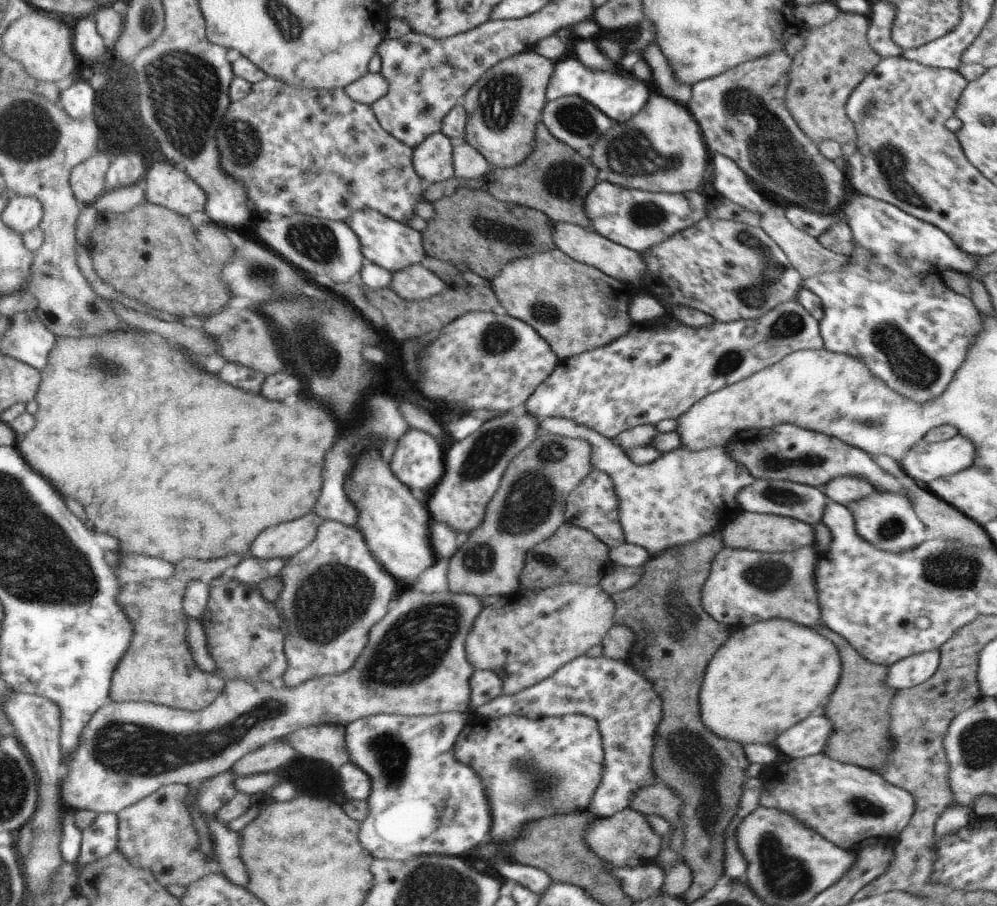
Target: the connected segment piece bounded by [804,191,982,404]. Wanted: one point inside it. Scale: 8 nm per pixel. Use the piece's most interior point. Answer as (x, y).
(891, 308)

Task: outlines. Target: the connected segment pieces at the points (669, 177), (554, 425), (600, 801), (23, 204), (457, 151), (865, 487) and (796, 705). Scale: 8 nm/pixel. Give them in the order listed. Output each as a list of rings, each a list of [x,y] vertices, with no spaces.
[[[653,84],[650,100],[638,112],[637,118],[614,124],[606,136],[583,153],[612,184],[666,194],[704,193],[704,184],[711,181],[711,161],[715,154],[706,144],[705,132],[694,119],[694,114],[684,110],[676,100],[656,92]]]
[[[540,418],[542,429],[552,435],[586,440],[593,448],[592,462],[594,468],[603,471],[614,484],[614,492],[618,496],[618,516],[625,542],[642,546],[649,550],[651,557],[660,552],[666,552],[670,548],[682,546],[682,544],[694,544],[702,539],[702,536],[710,535],[722,529],[735,515],[743,512],[737,502],[737,496],[754,483],[753,474],[734,460],[724,447],[712,447],[702,452],[692,452],[688,448],[676,448],[670,452],[662,453],[662,458],[654,460],[650,464],[634,464],[630,456],[618,446],[615,439],[600,435],[590,428],[584,428],[572,420],[564,418]]]
[[[602,656],[578,657],[562,667],[549,679],[517,695],[502,694],[475,713],[486,720],[506,716],[560,716],[573,713],[586,714],[598,722],[606,748],[606,772],[602,788],[598,788],[592,803],[585,809],[598,818],[613,816],[629,808],[633,797],[642,788],[657,782],[653,769],[653,752],[656,750],[657,729],[661,725],[664,707],[655,686],[625,660],[610,660]]]
[[[17,196],[10,199],[8,209],[4,210],[4,222],[18,230],[22,236],[34,228],[40,228],[46,212],[42,202],[38,198]]]
[[[452,139],[454,148],[454,177],[472,180],[480,178],[489,170],[486,158],[477,152],[465,139]]]
[[[838,476],[838,479],[830,480],[830,483],[820,489],[826,494],[829,501],[837,504],[852,504],[876,492],[870,482],[862,478],[854,478],[854,476]]]
[[[787,619],[754,622],[736,629],[714,656],[700,693],[702,721],[717,736],[736,740],[742,746],[751,743],[772,745],[782,732],[789,731],[794,724],[805,720],[810,712],[816,710],[816,706],[830,696],[830,692],[836,690],[841,673],[841,656],[838,656],[836,646],[809,626]]]

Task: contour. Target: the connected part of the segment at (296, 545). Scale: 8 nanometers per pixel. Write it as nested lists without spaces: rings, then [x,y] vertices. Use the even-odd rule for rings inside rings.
[[[310,514],[298,522],[280,524],[266,530],[254,544],[253,555],[266,560],[274,558],[294,559],[317,539],[326,520],[318,514]]]

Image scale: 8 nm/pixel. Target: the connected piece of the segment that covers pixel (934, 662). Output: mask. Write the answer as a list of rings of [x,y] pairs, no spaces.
[[[930,650],[918,652],[918,655],[910,656],[907,659],[898,660],[896,664],[888,666],[888,674],[882,684],[897,691],[918,686],[928,681],[936,672],[939,659],[939,650]]]

